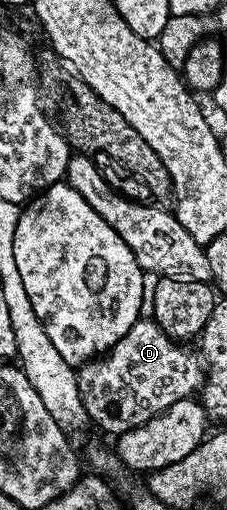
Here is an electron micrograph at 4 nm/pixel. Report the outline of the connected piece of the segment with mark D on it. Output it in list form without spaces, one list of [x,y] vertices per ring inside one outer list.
[[[141,318],[107,354],[79,367],[76,383],[89,419],[111,436],[119,436],[146,424],[178,400],[193,397],[203,387],[206,370],[201,355],[188,346],[167,335],[153,319]]]

